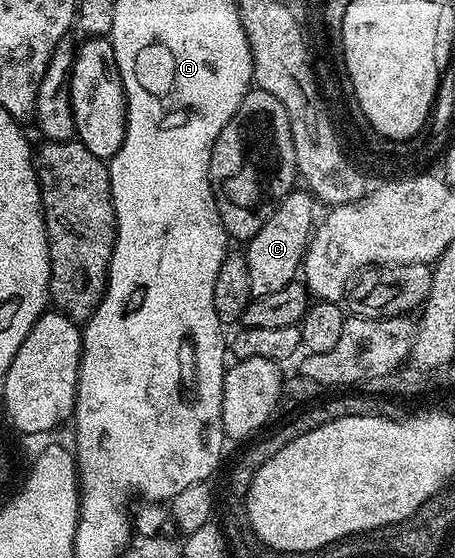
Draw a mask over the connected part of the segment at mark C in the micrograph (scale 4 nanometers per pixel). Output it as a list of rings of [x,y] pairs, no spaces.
[[[306,189],[292,190],[277,204],[273,216],[269,216],[265,224],[261,224],[261,232],[257,232],[246,243],[252,298],[271,295],[296,281],[303,264],[303,254],[307,251],[307,243],[311,241],[313,223],[316,221],[315,206],[317,207],[316,199]]]

